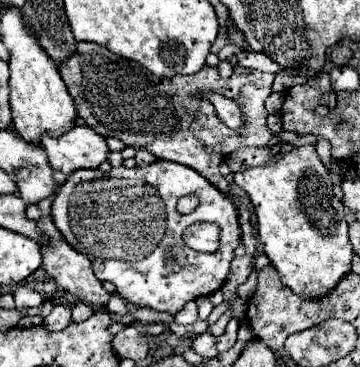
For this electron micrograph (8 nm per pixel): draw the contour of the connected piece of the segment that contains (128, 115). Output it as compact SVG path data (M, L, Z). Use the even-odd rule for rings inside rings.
M79 42L77 44L77 52L59 66L61 78L69 88L71 98L75 100L77 106L77 114L87 122L89 128L93 128L97 134L109 138L119 138L123 140L127 146L137 148L137 136L151 136L149 142L145 144L145 148L155 154L159 160L171 160L171 162L179 162L185 164L193 170L197 170L203 178L207 178L219 192L223 192L225 196L229 196L229 184L227 180L221 176L219 172L219 164L223 158L227 158L233 150L237 150L239 146L267 146L267 142L271 140L271 132L265 124L267 120L267 110L265 110L265 98L271 94L271 86L273 86L273 78L275 74L265 74L259 70L249 70L249 74L241 74L243 68L235 66L235 72L231 78L223 80L217 74L217 68L211 66L203 66L197 74L191 76L173 76L173 78L159 78L153 76L151 72L147 72L141 64L121 58L113 52L109 52L105 46L93 44L93 42ZM203 92L217 92L223 94L231 100L237 102L237 106L241 108L243 116L247 118L245 126L241 128L227 128L215 114L215 108L211 106L211 102L201 100L199 94Z

